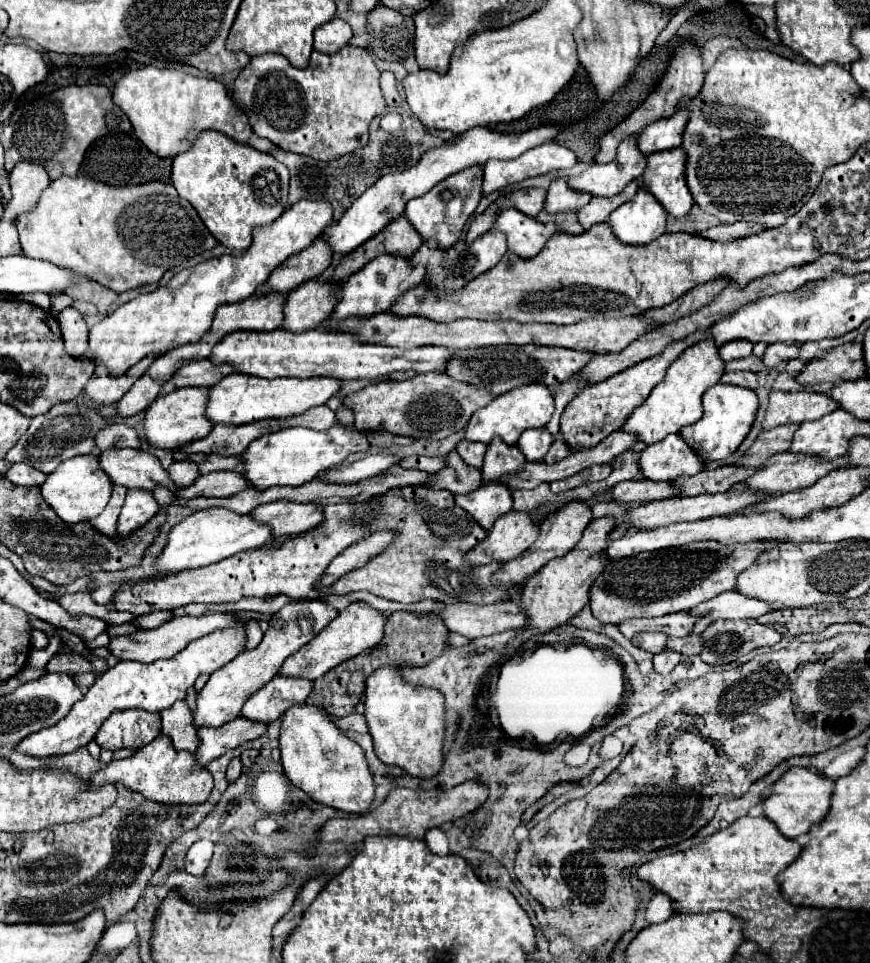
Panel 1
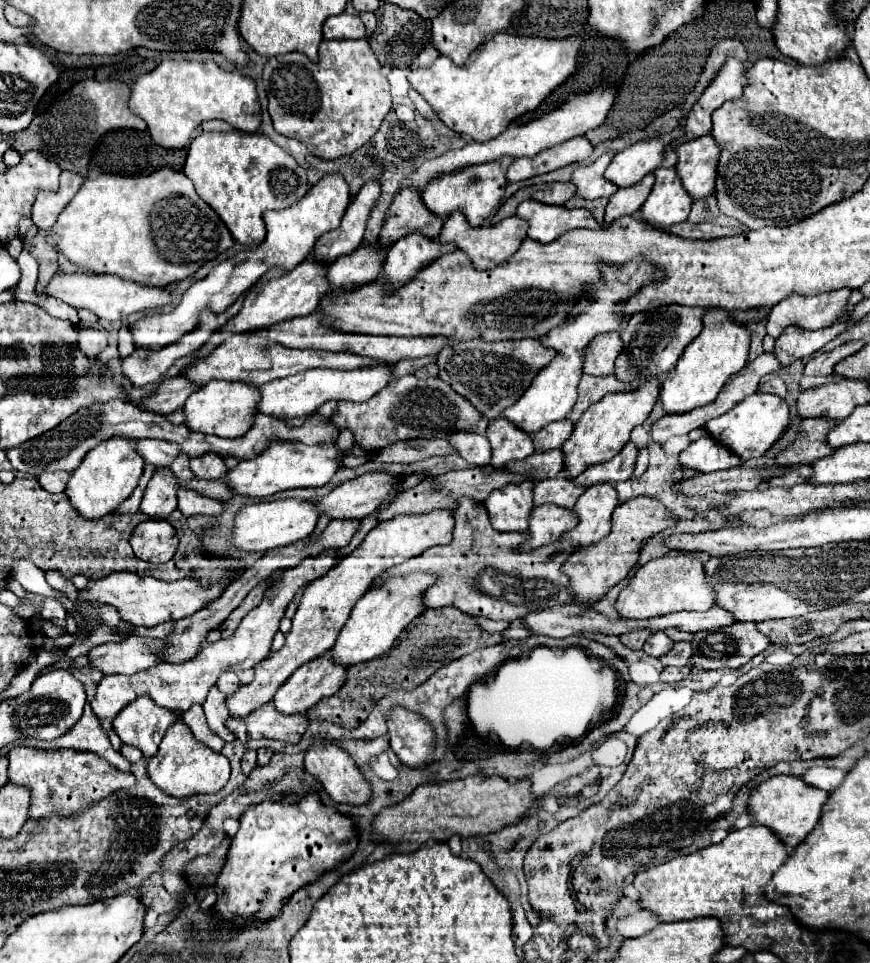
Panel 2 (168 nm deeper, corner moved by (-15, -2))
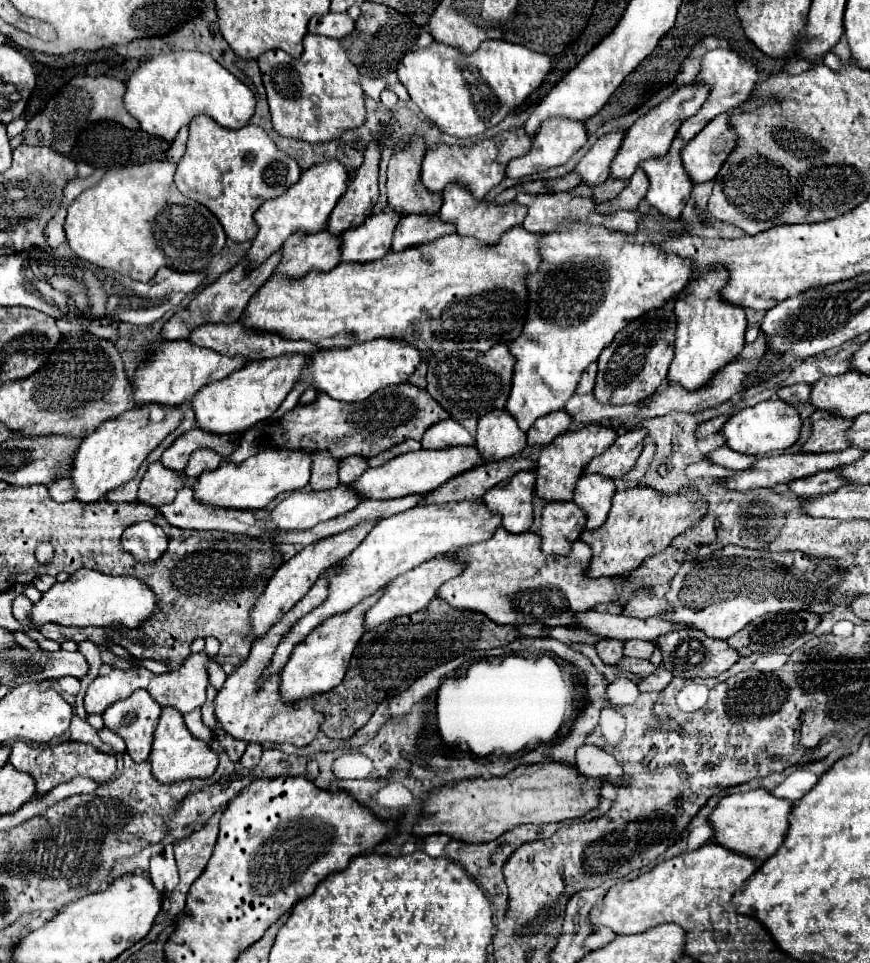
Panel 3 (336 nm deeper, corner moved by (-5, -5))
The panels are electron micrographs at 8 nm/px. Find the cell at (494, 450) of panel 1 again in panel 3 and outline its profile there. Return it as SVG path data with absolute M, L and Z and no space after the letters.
M506 408L490 410L478 420L476 446L486 462L498 462L516 456L526 446L526 434Z

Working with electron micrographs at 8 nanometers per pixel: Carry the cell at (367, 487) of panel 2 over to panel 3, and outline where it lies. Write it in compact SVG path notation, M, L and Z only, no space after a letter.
M454 446L446 450L418 450L418 452L396 456L378 468L366 470L366 474L362 474L362 478L358 478L354 486L364 500L390 500L410 494L426 494L440 488L450 478L472 470L472 466L474 468L480 466L482 462L484 458L476 446Z

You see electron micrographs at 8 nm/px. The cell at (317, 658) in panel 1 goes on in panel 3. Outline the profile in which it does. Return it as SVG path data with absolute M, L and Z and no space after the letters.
M444 554L444 556L432 558L432 560L424 562L422 566L418 566L418 568L414 568L414 570L410 570L410 572L398 576L396 580L392 580L392 582L386 586L384 596L366 612L366 616L364 616L364 620L366 620L366 630L376 628L380 622L386 622L386 620L390 620L390 618L414 614L414 612L426 608L426 606L430 604L430 600L436 596L438 588L440 588L446 580L458 576L462 570L464 570L464 564L462 564L460 560L454 560L452 554L450 554L450 556Z

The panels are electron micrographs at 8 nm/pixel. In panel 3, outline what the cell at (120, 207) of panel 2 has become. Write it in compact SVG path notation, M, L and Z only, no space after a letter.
M167 159L110 168L94 188L84 190L70 204L64 224L70 248L86 262L92 262L100 268L108 268L122 276L130 276L142 282L148 282L162 266L168 266L178 272L192 272L206 268L210 260L222 250L226 234L222 224L218 222L218 240L216 240L216 216L206 206L186 198L176 188L174 170L176 164Z

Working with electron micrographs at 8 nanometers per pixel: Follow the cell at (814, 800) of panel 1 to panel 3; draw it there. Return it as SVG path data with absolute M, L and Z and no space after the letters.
M748 790L748 792L736 792L730 796L724 796L718 806L708 816L710 826L714 828L714 840L716 844L736 852L744 854L752 860L764 862L768 860L784 842L786 830L788 830L788 814L792 810L792 800L776 798L768 790Z

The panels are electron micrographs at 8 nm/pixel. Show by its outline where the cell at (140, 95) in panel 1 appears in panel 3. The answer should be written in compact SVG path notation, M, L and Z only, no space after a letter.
M204 52L158 54L144 62L126 82L126 110L140 122L142 130L172 142L182 126L196 114L210 114L224 128L242 128L254 114L254 94L222 64Z

